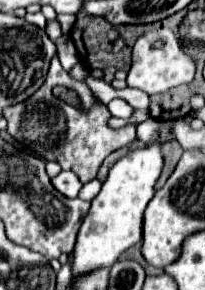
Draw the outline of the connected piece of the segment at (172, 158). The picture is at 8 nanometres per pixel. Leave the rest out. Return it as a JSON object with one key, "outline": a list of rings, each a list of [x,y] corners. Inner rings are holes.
{"outline":[[[171,142],[171,144],[165,144],[163,146],[163,156],[165,156],[165,168],[163,168],[163,174],[161,174],[161,178],[159,178],[159,182],[157,182],[157,188],[161,188],[165,182],[167,182],[167,178],[171,176],[171,172],[175,170],[175,166],[177,166],[177,162],[179,162],[179,158],[181,158],[181,146],[177,144],[177,142]]]}

